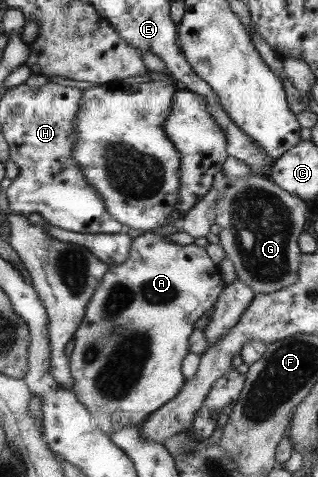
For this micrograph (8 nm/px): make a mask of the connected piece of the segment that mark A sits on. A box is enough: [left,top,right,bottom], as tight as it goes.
[70,232,225,436]

